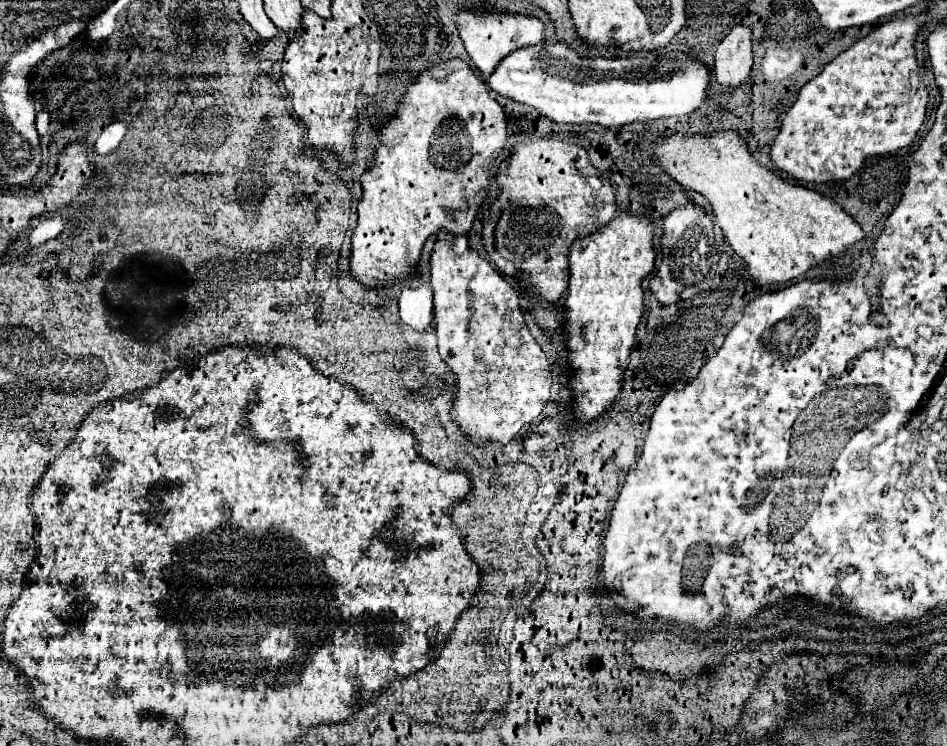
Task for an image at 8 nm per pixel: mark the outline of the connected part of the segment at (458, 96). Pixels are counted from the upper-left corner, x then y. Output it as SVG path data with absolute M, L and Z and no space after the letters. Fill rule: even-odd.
M452 58L452 60L444 60L444 62L436 64L436 66L432 66L426 72L418 72L410 80L410 86L408 86L406 94L402 94L402 98L398 102L398 108L396 108L396 114L388 122L374 124L374 132L378 136L378 146L376 146L376 152L374 152L376 160L374 160L374 166L370 170L366 170L362 174L362 178L360 178L364 192L362 192L362 200L358 202L358 226L356 226L354 234L352 234L352 256L350 256L352 276L360 284L364 284L364 286L384 286L384 282L388 282L392 278L408 278L414 272L414 266L418 264L418 258L420 258L420 252L422 252L422 246L424 246L426 238L430 234L440 232L440 228L446 228L446 230L450 230L454 234L464 234L464 232L468 232L472 228L472 222L474 222L474 218L478 214L480 204L488 198L490 170L492 170L498 154L504 148L504 110L490 96L484 80L480 78L480 72L476 68L472 68L466 60ZM446 212L452 212L452 216L456 220L448 220L446 218Z

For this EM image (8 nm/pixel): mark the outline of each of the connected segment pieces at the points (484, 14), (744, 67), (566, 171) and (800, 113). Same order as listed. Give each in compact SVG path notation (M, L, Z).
M460 8L454 18L456 18L458 34L466 46L466 52L472 64L486 76L492 74L492 70L496 68L496 62L500 62L506 54L522 46L532 46L542 42L546 32L544 22L534 14L512 14L512 12L498 12L498 10L486 10L486 8L478 12L476 8L470 8L470 10Z
M738 24L720 42L716 50L714 78L720 90L730 90L740 86L752 68L752 32L750 26Z
M530 136L526 142L520 142L510 148L506 168L500 180L502 194L498 196L498 206L500 206L500 216L494 222L488 222L490 226L484 226L482 230L482 240L484 248L490 256L490 260L496 264L496 268L504 276L514 276L524 280L526 286L534 288L538 294L544 294L548 302L556 302L562 292L568 286L568 248L576 238L588 236L590 232L602 228L608 224L618 208L614 194L610 194L610 188L604 182L604 188L594 190L588 182L590 176L600 174L594 164L590 162L586 150L582 146L570 144L570 142L560 142L556 138L542 138L542 136Z
M926 16L884 22L804 84L770 150L776 168L806 182L846 180L866 156L908 146L924 122L929 100L926 86L916 76L914 58L914 38L926 22L930 22Z

